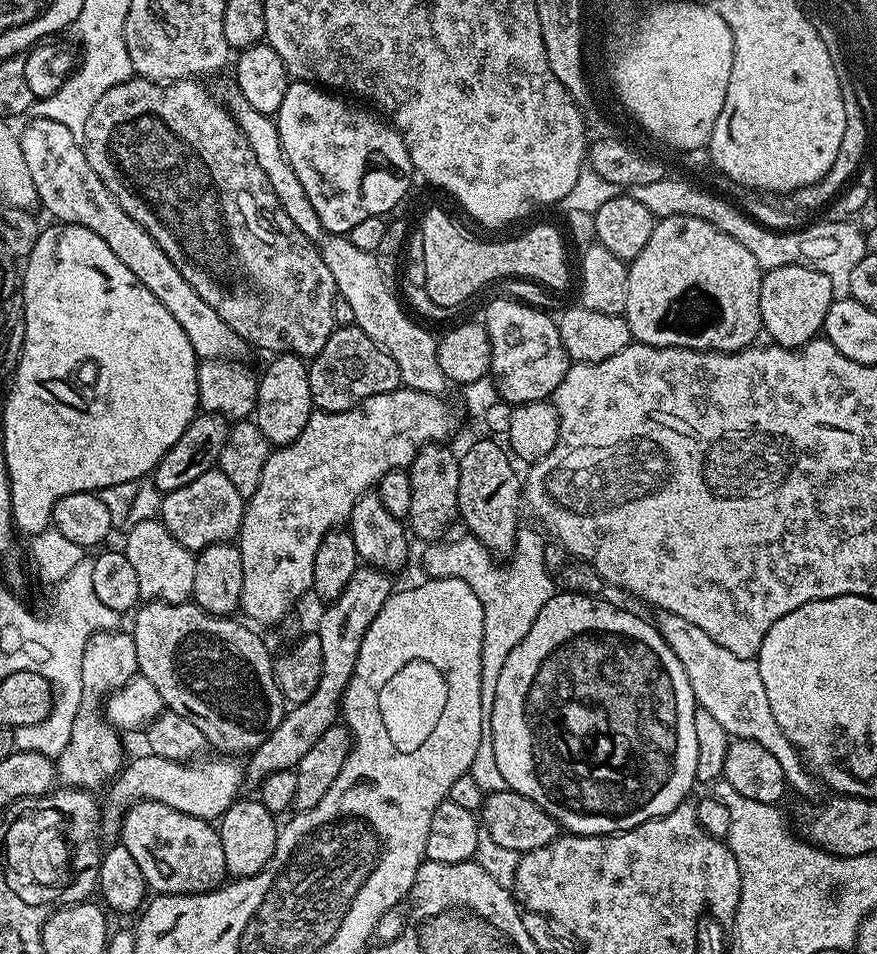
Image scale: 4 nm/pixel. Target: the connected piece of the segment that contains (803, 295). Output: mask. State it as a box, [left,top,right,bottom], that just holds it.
[760,264,834,348]

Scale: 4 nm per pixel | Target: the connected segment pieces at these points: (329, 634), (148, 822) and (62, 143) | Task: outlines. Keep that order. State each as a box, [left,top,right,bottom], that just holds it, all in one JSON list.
[[246,566,394,790],[119,800,228,896],[18,116,246,361]]

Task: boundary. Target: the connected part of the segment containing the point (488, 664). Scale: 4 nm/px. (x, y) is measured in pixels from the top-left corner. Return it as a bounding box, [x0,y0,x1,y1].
[424,526,557,726]

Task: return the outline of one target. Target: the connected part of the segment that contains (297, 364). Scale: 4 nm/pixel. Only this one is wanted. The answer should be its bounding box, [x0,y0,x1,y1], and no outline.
[254,354,313,446]

